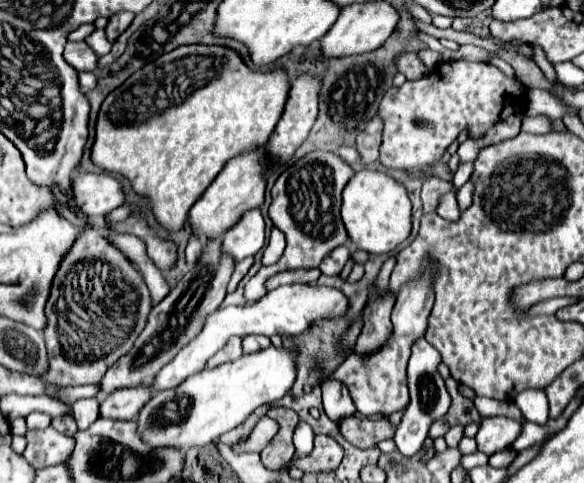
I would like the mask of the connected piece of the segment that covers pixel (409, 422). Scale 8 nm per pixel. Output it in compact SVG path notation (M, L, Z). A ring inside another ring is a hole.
M423 337L417 339L413 343L413 353L411 353L411 359L409 359L409 367L407 367L407 381L409 381L409 405L407 409L403 411L403 419L401 419L401 425L397 427L395 431L395 445L397 449L405 455L405 457L411 457L415 455L417 451L421 451L421 445L429 433L429 427L441 419L449 405L451 405L451 397L447 393L447 387L445 387L445 379L441 377L439 373L439 363L441 363L441 353L431 347Z

